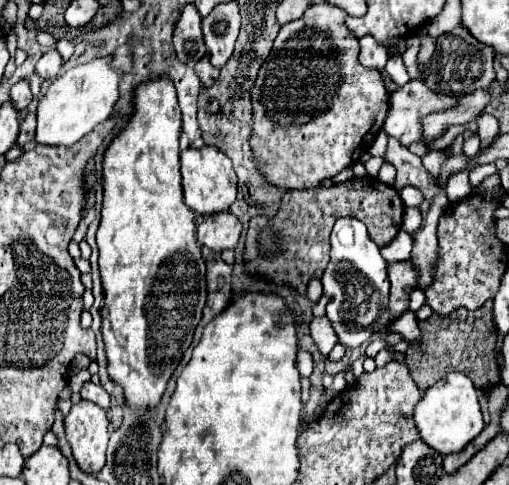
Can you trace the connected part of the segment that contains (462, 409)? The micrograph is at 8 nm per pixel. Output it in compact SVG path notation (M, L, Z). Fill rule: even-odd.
M447 373L441 381L437 381L417 403L413 419L421 439L443 455L461 451L485 427L475 385L471 385L471 379L465 373Z

